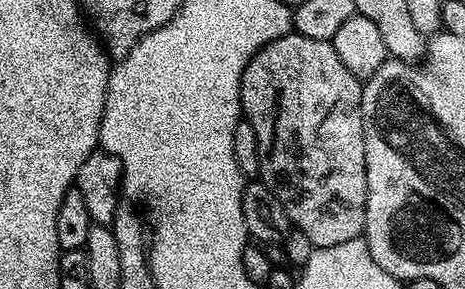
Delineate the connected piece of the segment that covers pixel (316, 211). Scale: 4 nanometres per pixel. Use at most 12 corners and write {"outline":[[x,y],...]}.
{"outline":[[290,32],[241,77],[259,180],[316,248],[365,233],[362,79]]}

